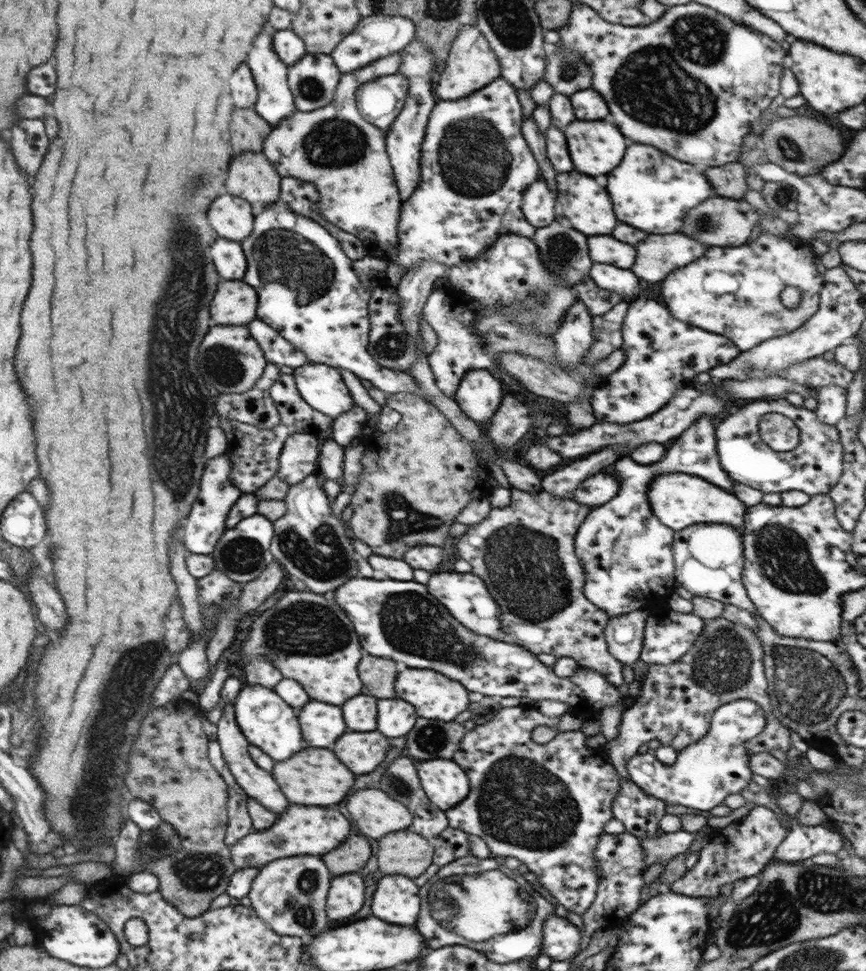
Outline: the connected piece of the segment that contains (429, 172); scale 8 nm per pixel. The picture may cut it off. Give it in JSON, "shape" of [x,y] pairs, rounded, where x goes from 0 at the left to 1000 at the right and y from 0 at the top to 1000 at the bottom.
{"shape":[[[575,79],[559,91],[531,103],[509,103],[497,116],[485,162],[485,185],[471,206],[463,210],[460,257],[455,272],[477,278],[486,268],[505,268],[518,276],[537,267],[560,262],[576,242],[594,240],[614,246],[618,233],[606,226],[602,210],[605,197],[624,181],[620,165],[603,138],[603,109],[594,91]]]}

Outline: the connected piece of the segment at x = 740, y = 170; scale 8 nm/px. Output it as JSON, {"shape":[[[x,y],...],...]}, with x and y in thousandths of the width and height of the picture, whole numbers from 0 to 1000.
{"shape":[[[843,167],[836,171],[820,172],[813,179],[826,196],[827,202],[848,206],[859,205],[864,196],[861,189],[864,176],[857,168]]]}

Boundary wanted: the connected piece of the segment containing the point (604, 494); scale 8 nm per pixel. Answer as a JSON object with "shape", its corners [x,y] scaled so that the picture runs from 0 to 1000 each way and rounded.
{"shape":[[[688,488],[672,496],[672,499],[661,508],[661,515],[678,522],[686,523],[700,519],[711,511],[716,505],[716,498],[704,488]]]}

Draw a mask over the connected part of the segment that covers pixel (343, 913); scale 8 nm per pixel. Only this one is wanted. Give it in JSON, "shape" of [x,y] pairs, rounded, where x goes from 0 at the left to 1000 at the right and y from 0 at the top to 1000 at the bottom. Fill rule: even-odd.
{"shape":[[[413,900],[388,902],[382,906],[376,931],[376,941],[380,947],[402,945],[416,939],[420,931],[420,906]]]}

